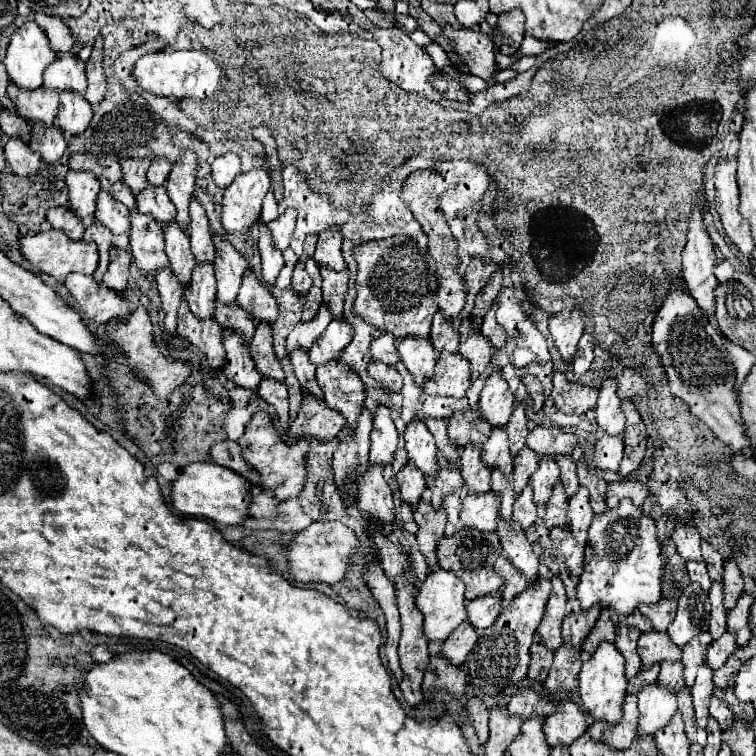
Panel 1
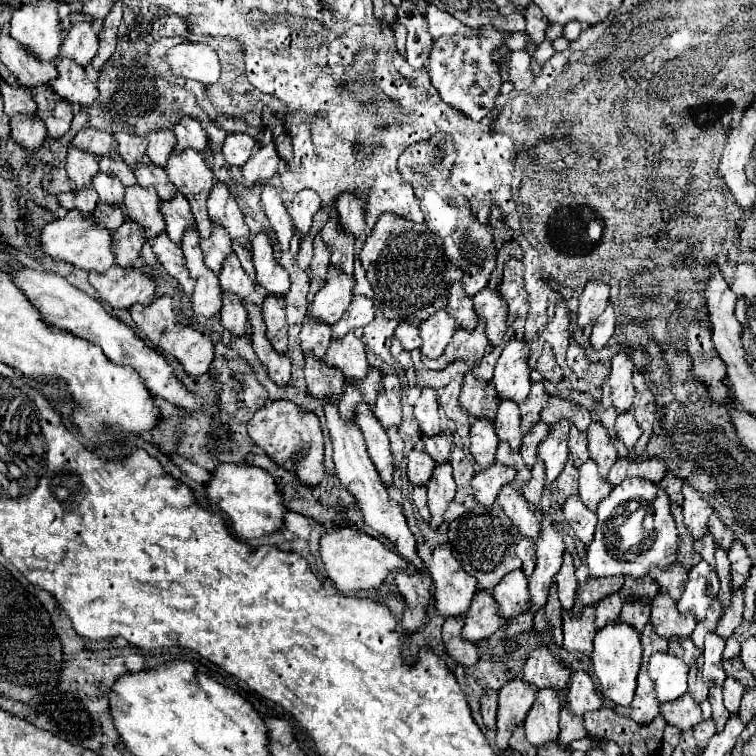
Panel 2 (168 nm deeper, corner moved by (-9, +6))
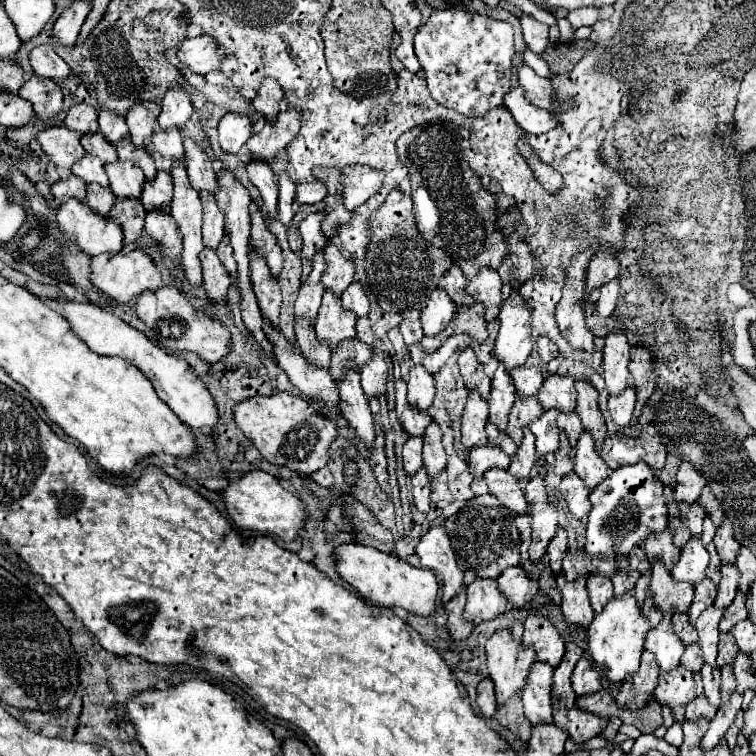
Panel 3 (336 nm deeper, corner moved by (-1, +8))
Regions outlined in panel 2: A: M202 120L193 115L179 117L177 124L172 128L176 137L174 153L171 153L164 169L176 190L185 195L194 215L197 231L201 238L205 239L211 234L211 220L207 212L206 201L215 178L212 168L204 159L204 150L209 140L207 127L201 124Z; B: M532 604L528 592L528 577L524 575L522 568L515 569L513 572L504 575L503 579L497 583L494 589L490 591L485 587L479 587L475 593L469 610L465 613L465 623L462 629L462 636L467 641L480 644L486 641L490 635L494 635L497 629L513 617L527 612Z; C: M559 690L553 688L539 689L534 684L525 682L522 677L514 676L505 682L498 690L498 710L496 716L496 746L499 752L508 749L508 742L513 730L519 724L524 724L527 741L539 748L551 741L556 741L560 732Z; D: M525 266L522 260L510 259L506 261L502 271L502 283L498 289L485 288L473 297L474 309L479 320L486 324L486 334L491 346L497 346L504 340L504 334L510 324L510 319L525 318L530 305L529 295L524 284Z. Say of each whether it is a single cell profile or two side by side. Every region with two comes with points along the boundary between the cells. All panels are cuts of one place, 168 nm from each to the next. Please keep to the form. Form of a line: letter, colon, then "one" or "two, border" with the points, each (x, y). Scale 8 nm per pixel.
A: two, border (174, 151), (192, 147), (203, 154)
B: two, border (491, 592), (491, 596), (497, 603), (499, 614), (505, 621)
C: two, border (539, 689), (530, 706), (523, 722)
D: two, border (500, 288), (499, 292), (505, 302), (506, 314), (509, 319)

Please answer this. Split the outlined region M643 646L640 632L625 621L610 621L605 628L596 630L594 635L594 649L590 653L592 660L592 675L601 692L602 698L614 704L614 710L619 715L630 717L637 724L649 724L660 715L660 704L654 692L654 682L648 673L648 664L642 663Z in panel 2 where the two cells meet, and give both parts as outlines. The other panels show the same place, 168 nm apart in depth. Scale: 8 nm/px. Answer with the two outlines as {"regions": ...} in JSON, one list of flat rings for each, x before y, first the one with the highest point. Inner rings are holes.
{"regions":[[[610,621,605,628,596,630,594,649,590,653,592,675,602,698,614,706,627,706,634,699,638,673,642,665,643,646,640,632,625,621]],[[642,663,638,673,637,687,633,701,627,706,615,706,619,715,630,717,637,724,649,724,660,715,660,704,654,692,654,682,648,673,648,664]]]}

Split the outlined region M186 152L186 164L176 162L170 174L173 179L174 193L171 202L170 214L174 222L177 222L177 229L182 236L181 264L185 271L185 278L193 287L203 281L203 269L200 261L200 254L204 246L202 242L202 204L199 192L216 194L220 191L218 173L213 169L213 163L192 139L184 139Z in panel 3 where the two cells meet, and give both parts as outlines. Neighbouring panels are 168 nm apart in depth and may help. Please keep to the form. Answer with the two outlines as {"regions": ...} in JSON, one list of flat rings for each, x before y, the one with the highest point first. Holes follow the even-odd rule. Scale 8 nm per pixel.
{"regions":[[[184,139,186,152,185,166,190,187,198,192,216,194,220,191,218,173,213,169,213,163,192,139]],[[176,162,170,174,174,193,170,214,182,236,181,264,185,278,193,287,203,281,200,254,202,242,202,204,199,192,190,187,186,166]]]}

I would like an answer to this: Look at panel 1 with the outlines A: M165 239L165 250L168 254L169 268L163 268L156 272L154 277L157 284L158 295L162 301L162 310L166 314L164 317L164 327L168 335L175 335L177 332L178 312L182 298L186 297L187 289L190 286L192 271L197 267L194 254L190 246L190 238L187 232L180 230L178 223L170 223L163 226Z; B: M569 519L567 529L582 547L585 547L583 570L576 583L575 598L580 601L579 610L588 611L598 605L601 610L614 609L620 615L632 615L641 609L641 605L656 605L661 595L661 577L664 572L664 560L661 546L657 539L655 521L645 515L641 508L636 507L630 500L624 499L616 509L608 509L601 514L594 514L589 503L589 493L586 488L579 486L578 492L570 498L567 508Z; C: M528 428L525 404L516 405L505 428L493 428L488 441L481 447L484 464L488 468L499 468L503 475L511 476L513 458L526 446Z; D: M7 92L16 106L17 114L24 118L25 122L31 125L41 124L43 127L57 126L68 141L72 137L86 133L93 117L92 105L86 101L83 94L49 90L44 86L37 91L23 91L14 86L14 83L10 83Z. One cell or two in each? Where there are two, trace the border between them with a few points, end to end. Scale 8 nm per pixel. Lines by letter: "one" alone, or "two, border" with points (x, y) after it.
A: two, border (168, 268), (176, 278), (186, 289)
B: two, border (595, 514), (587, 528), (585, 546)
C: two, border (505, 428), (509, 453), (513, 457)
D: two, border (61, 92), (59, 94), (55, 125)

